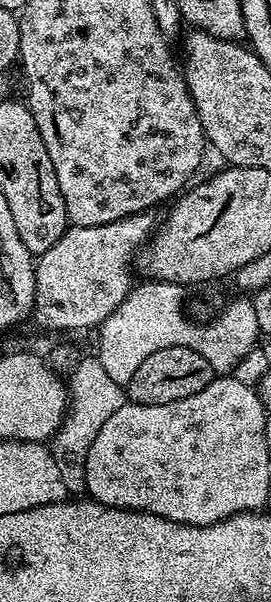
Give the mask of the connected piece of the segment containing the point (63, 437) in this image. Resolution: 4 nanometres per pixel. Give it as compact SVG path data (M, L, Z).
M95 355L82 356L76 371L68 378L67 386L68 414L63 418L61 429L51 439L49 448L68 494L81 495L86 492L84 461L88 457L89 447L106 420L127 404L126 390L106 374L105 367L101 366Z

